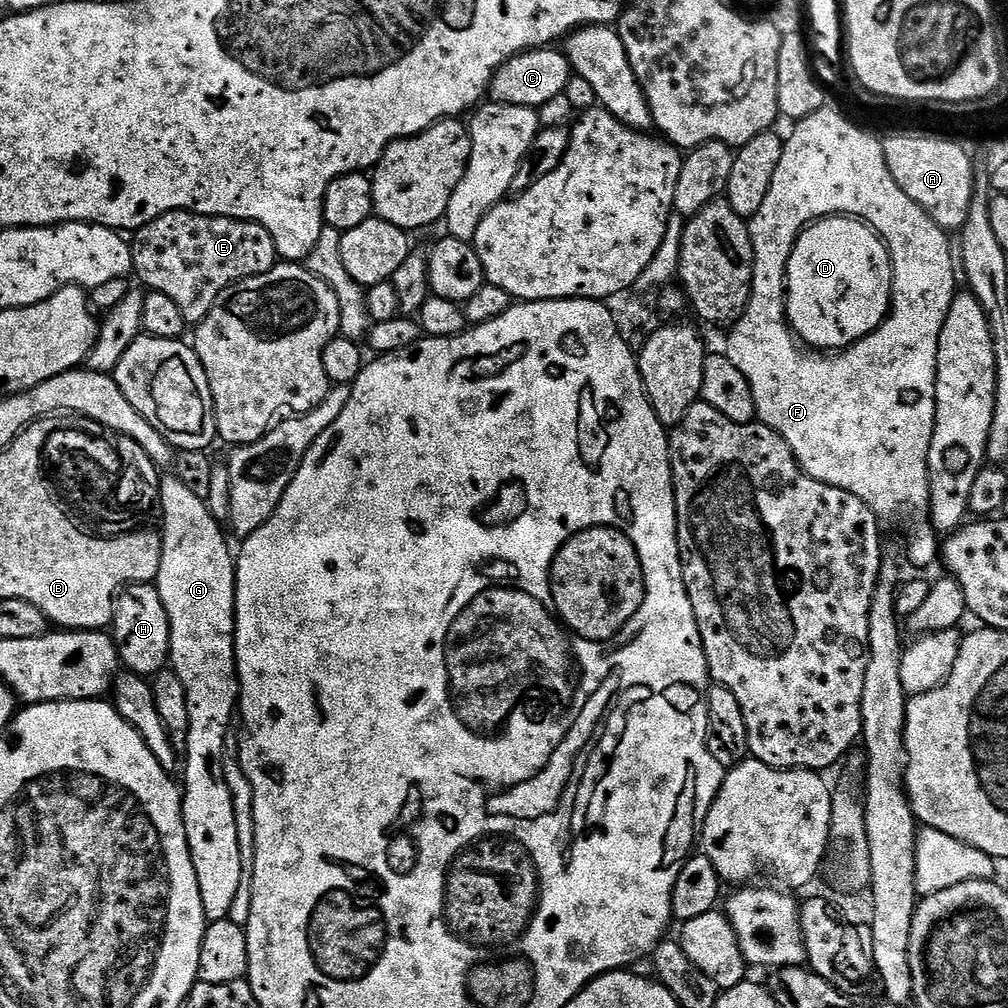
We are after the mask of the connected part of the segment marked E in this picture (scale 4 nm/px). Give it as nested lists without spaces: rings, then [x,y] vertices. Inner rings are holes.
[[[167,212],[154,222],[137,228],[131,237],[132,272],[148,292],[161,292],[172,299],[182,313],[185,325],[201,324],[210,314],[218,294],[240,280],[266,274],[278,262],[274,238],[270,230],[252,220],[235,220],[225,216],[203,216],[197,212]]]

